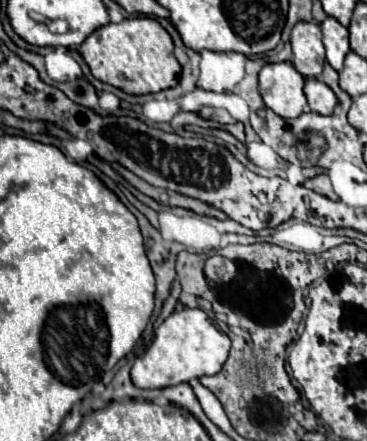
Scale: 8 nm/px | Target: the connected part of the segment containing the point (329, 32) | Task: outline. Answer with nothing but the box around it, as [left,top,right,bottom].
[321,17,351,71]

